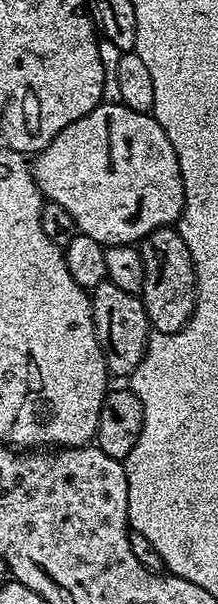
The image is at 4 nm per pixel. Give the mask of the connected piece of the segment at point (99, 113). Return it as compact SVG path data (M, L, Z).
M101 103L95 110L88 112L88 116L80 116L80 120L68 124L68 128L60 131L43 150L33 155L32 169L36 184L42 189L43 197L60 204L72 215L72 220L76 220L76 228L79 234L92 236L92 240L96 240L104 247L132 246L141 243L142 239L147 238L156 228L174 226L182 217L182 209L186 203L182 173L180 172L180 164L176 160L176 152L172 148L172 140L168 140L168 136L164 136L164 128L160 128L160 124L154 119L153 113L136 112L132 108L122 105L122 103Z

